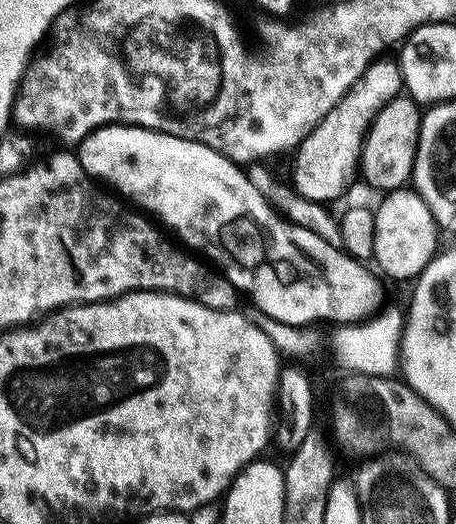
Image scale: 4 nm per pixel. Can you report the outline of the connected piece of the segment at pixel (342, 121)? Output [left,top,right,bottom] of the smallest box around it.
[294,59,403,203]

